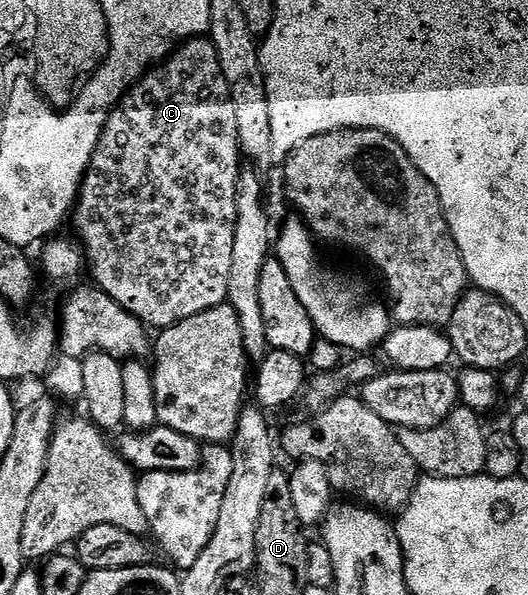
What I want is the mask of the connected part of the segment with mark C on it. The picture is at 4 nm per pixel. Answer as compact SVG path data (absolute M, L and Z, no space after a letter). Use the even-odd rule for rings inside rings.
M199 36L197 38L186 39L185 42L181 43L181 45L175 49L169 58L165 59L161 64L155 65L153 68L147 70L133 86L129 87L121 99L120 104L111 110L108 120L102 129L100 140L94 149L94 155L90 158L86 174L82 177L82 186L78 189L78 201L72 210L72 222L74 218L74 226L78 229L76 238L80 243L80 249L84 255L84 262L88 267L88 274L90 270L91 276L94 277L94 279L92 279L93 285L108 296L112 296L112 300L116 300L116 304L120 304L120 308L132 312L132 316L136 316L140 319L143 326L147 328L153 328L153 326L165 328L176 324L180 320L188 320L188 316L196 316L208 308L216 308L226 302L226 297L228 296L228 272L232 272L232 236L236 232L236 196L238 195L238 175L240 173L238 158L240 159L240 151L238 148L238 133L236 132L236 108L232 108L232 96L228 92L228 84L220 72L220 58L216 56L216 48L211 44L209 37Z

